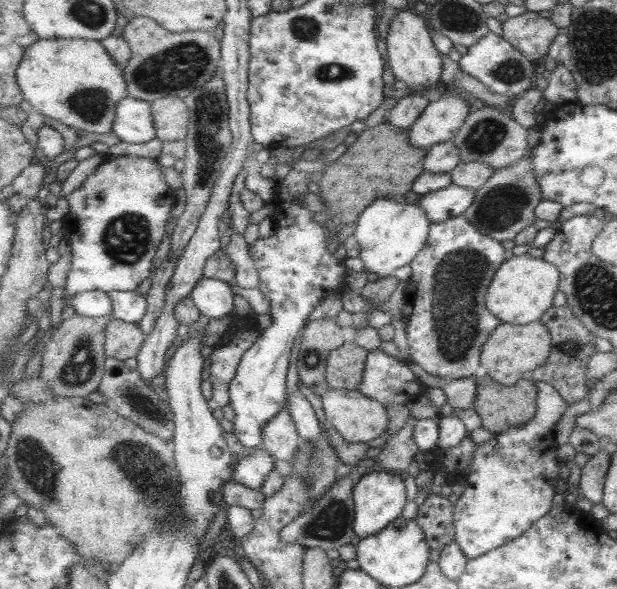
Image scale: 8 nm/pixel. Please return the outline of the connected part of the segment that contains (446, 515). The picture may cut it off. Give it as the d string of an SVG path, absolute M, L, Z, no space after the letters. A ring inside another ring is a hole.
M439 492L429 494L418 507L416 520L426 534L431 549L442 551L455 539L454 505Z

